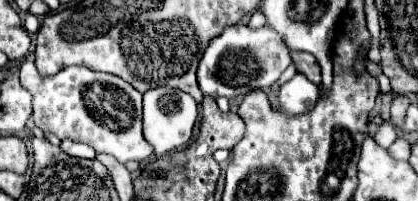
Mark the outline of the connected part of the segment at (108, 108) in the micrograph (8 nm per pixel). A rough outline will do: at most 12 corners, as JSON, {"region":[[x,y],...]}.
{"region":[[21,64],[33,122],[119,162],[145,160],[141,92],[69,66]]}

